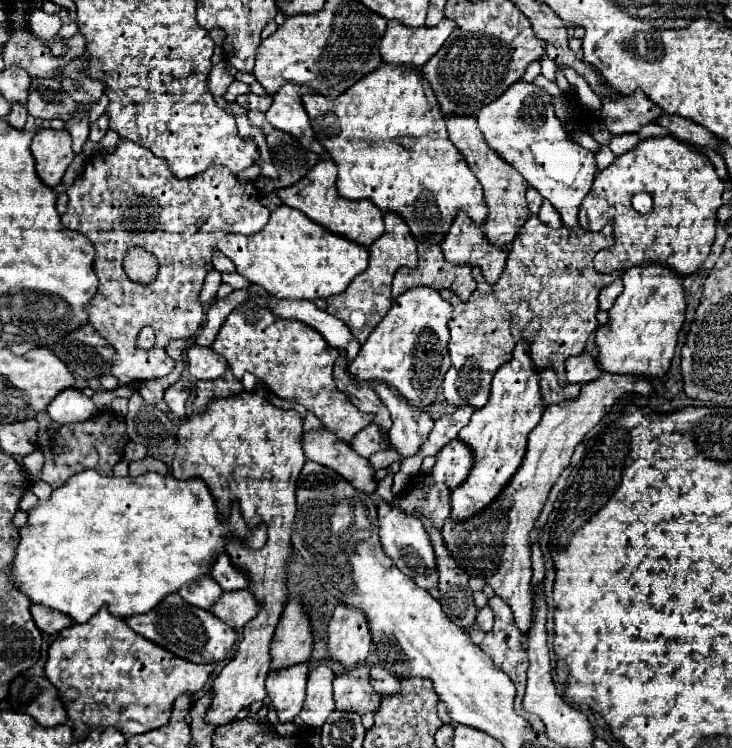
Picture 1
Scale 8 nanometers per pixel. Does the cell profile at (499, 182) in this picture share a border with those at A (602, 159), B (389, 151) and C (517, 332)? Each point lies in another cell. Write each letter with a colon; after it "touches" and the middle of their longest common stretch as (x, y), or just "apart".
A: apart
B: touches (468, 167)
C: touches (518, 231)

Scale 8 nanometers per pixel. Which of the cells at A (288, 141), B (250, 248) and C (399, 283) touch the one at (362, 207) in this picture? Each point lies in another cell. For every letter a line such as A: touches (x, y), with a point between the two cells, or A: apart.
A: touches (302, 176)
B: touches (324, 226)
C: apart

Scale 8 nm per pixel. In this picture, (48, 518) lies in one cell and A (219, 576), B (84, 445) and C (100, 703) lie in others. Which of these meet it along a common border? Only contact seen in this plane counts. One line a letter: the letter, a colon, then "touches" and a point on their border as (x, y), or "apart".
A: touches (214, 561)
B: touches (82, 470)
C: touches (97, 611)

